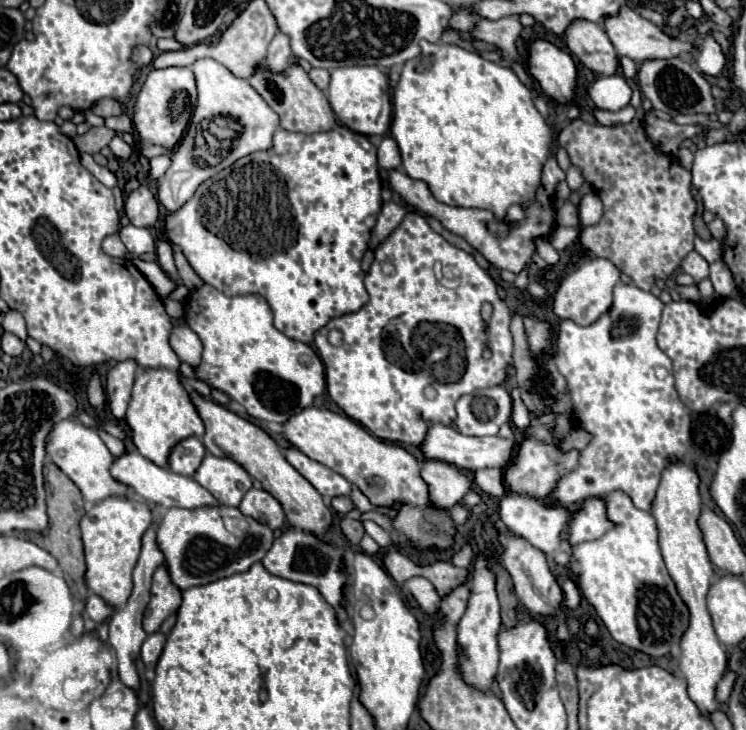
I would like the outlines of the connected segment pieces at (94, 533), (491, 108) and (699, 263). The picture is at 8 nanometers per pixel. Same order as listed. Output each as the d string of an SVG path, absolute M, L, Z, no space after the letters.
M105 498L103 502L95 504L83 518L81 518L81 536L85 546L85 582L89 590L93 590L99 598L103 598L109 606L123 606L131 594L133 580L131 572L137 564L137 556L141 550L141 536L153 522L153 512L149 506L125 500L125 498Z
M421 42L421 54L407 60L393 92L393 124L391 136L397 140L403 170L429 184L431 194L451 206L485 208L497 216L497 228L489 230L497 238L505 238L515 226L505 220L511 204L529 206L541 182L541 170L551 154L551 128L533 104L533 94L521 84L511 68L483 60L455 44Z
M693 250L693 252L689 252L689 254L685 256L685 260L683 260L683 264L681 264L681 270L687 272L689 276L693 276L695 282L701 282L703 278L709 276L709 262L707 262L701 254L697 254L697 252Z

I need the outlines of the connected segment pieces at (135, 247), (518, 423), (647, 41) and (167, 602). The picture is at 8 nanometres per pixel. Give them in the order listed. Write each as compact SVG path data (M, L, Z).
M127 224L119 230L119 238L125 244L125 248L129 250L129 254L133 254L133 256L141 256L145 252L155 250L153 236L147 228L137 228L133 224Z
M513 388L513 390L511 390L511 400L513 400L511 420L513 420L515 428L525 430L525 428L529 426L529 410L527 410L527 406L525 406L523 400L521 400L521 390L519 390L519 388Z
M631 6L621 8L621 12L617 12L617 16L609 16L609 20L605 20L603 28L605 28L611 44L615 46L617 54L619 56L629 56L637 64L641 64L645 60L651 60L651 58L671 58L671 56L683 56L683 54L693 52L693 46L685 38L665 36L653 22L641 18Z
M161 564L153 574L153 586L151 586L151 602L145 608L143 614L143 628L147 634L153 634L159 630L161 622L177 612L181 606L181 590L169 580L169 570L165 564Z

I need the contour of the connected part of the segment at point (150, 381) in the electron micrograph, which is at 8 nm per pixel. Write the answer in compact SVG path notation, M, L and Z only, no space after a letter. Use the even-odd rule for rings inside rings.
M145 368L137 378L129 402L129 410L125 416L131 438L137 450L153 460L159 466L167 466L167 458L171 448L189 436L203 436L203 420L191 402L191 396L187 388L181 384L179 372L167 370L167 368Z

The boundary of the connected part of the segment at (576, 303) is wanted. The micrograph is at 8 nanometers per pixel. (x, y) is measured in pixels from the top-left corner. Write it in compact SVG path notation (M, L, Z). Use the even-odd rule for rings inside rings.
M585 258L577 270L567 274L567 278L561 282L553 296L553 312L561 320L573 320L575 324L589 326L593 320L599 320L601 314L605 314L611 308L613 302L613 286L619 282L619 270L613 262L605 258Z

